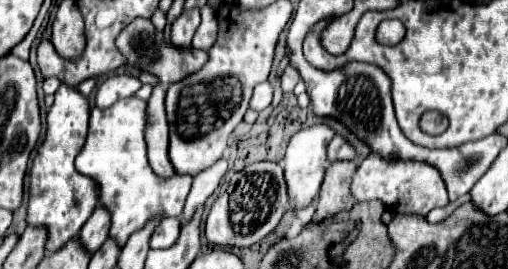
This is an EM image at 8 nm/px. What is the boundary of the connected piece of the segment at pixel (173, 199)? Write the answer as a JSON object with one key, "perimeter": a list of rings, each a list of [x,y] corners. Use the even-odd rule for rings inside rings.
{"perimeter":[[[135,96],[120,99],[110,109],[94,107],[90,113],[90,129],[86,145],[76,157],[76,169],[88,175],[100,185],[100,203],[110,205],[112,227],[110,235],[124,245],[126,239],[138,231],[150,217],[162,213],[166,217],[178,217],[188,197],[192,179],[174,175],[174,179],[158,179],[148,163],[146,147],[147,102]]]}

